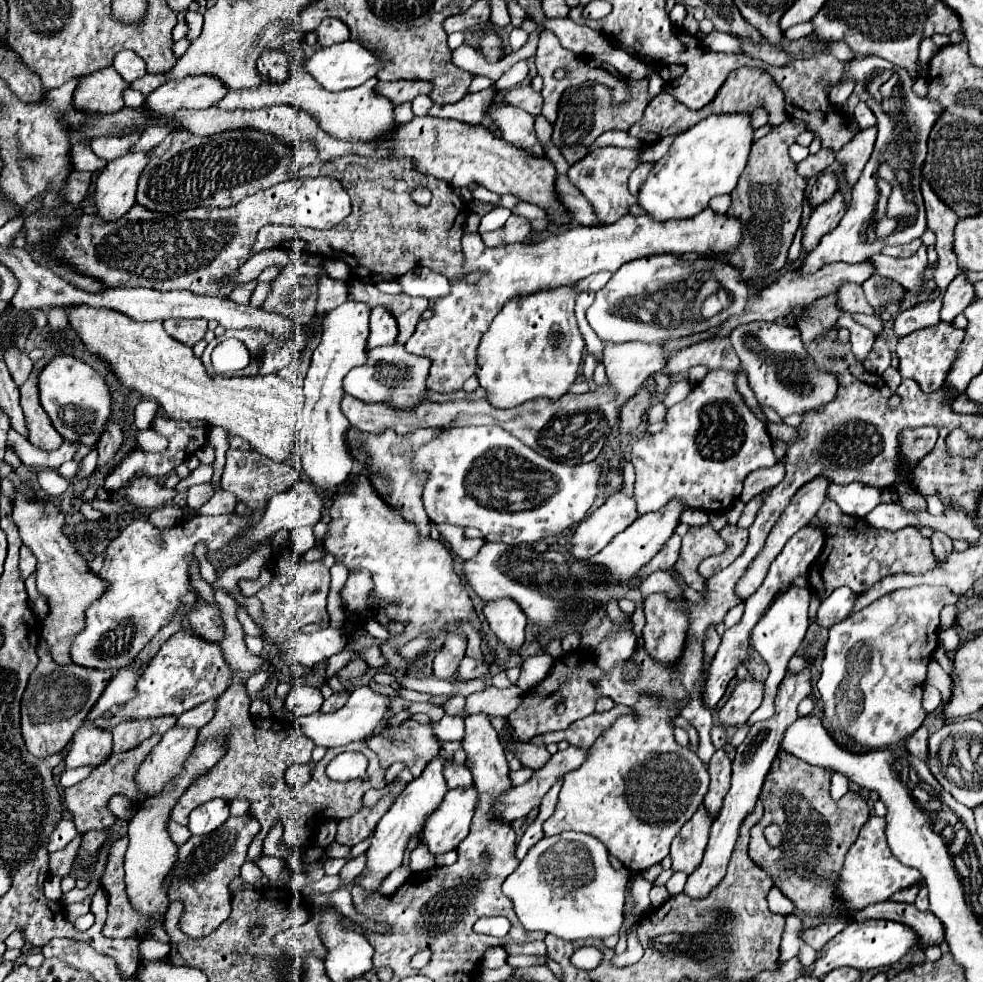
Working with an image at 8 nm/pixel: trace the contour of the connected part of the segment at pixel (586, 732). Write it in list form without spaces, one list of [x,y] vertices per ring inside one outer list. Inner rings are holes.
[[[614,705],[610,711],[604,713],[592,713],[586,719],[576,721],[574,725],[570,725],[566,731],[558,731],[558,733],[544,733],[542,737],[534,737],[530,741],[530,745],[550,745],[550,743],[560,743],[560,741],[568,741],[570,745],[578,745],[578,747],[590,747],[598,735],[602,733],[602,729],[608,729],[610,723],[614,723],[618,717],[624,715],[636,715],[632,711],[632,707],[622,707],[622,705]]]

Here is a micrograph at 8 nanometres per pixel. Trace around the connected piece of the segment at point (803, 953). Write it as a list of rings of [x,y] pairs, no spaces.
[[[804,944],[797,957],[804,966],[811,966],[817,958],[817,952],[807,944]]]

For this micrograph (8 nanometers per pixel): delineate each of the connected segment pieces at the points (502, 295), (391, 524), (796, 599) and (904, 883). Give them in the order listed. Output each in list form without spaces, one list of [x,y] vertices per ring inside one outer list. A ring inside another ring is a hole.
[[[706,207],[702,213],[690,219],[674,221],[654,221],[646,215],[624,215],[610,225],[594,227],[570,227],[558,235],[552,235],[540,243],[514,243],[506,247],[486,247],[480,241],[480,235],[464,235],[462,251],[466,259],[464,271],[450,279],[452,291],[434,305],[434,315],[426,321],[420,321],[414,335],[406,341],[406,351],[414,355],[428,357],[432,369],[428,375],[428,389],[438,393],[452,393],[464,385],[464,381],[476,371],[478,341],[490,327],[492,319],[498,315],[498,309],[512,299],[514,295],[534,293],[546,287],[574,285],[576,281],[600,273],[600,271],[618,271],[624,263],[650,257],[650,255],[686,255],[698,253],[726,253],[742,245],[742,221],[728,213],[716,213]],[[476,269],[488,271],[478,283],[466,285],[464,277]],[[462,303],[472,303],[472,313]]]
[[[360,477],[354,489],[338,489],[330,507],[330,517],[332,521],[324,539],[324,549],[336,557],[336,563],[346,565],[348,571],[368,569],[374,581],[374,593],[370,599],[378,605],[378,609],[382,609],[382,613],[386,613],[386,617],[390,617],[390,621],[398,621],[406,627],[402,633],[390,635],[386,641],[372,637],[366,629],[362,629],[358,637],[348,641],[348,651],[362,651],[376,645],[386,659],[386,667],[400,671],[414,667],[428,653],[442,649],[448,627],[458,625],[462,619],[468,619],[484,639],[482,623],[468,597],[462,577],[454,571],[454,555],[450,549],[442,541],[416,533],[416,525],[406,521],[398,509],[390,509],[390,505],[374,493],[366,477]],[[420,635],[430,635],[428,649],[416,659],[404,659],[400,649]]]
[[[788,589],[786,593],[782,593],[782,597],[776,597],[776,601],[772,603],[772,607],[766,611],[766,615],[760,619],[760,623],[752,629],[752,647],[762,655],[762,659],[768,663],[770,667],[770,675],[764,683],[764,701],[762,705],[750,715],[750,719],[742,726],[738,727],[731,744],[738,747],[744,741],[750,727],[756,721],[768,719],[774,715],[774,697],[778,691],[780,681],[784,679],[786,673],[786,665],[790,661],[790,657],[798,651],[806,629],[808,629],[808,603],[810,603],[810,589]]]
[[[872,815],[866,821],[866,825],[860,829],[860,835],[858,835],[856,843],[850,847],[850,851],[846,855],[844,869],[842,869],[842,873],[836,881],[836,893],[840,895],[840,899],[846,903],[846,907],[850,911],[858,911],[858,909],[864,909],[866,905],[886,901],[896,891],[918,885],[922,881],[922,873],[918,873],[914,867],[902,865],[890,853],[884,831],[886,831],[886,817]]]

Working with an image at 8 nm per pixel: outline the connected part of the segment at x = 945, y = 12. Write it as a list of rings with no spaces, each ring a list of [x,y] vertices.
[[[936,3],[928,15],[926,27],[924,27],[924,37],[932,37],[934,33],[952,33],[952,31],[960,31],[960,21],[958,15],[954,11],[950,11],[950,7]]]

